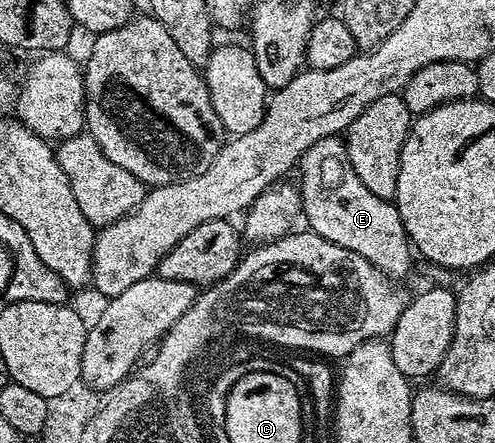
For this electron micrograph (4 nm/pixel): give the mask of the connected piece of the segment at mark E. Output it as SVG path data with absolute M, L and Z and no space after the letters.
M343 137L318 140L300 157L298 174L299 170L298 188L304 204L302 218L307 229L342 248L350 248L350 252L358 252L358 256L370 260L370 264L374 264L389 278L404 280L400 278L406 277L412 270L414 247L408 240L408 233L402 224L402 216L398 216L398 208L389 199L374 196L374 192L370 192L370 188L366 188L366 184L362 184L362 180L358 180L354 168L350 165L350 156L344 147Z

